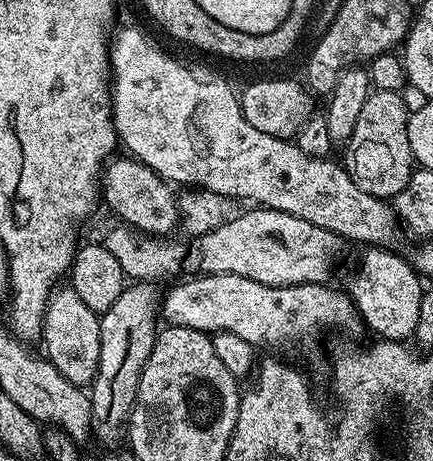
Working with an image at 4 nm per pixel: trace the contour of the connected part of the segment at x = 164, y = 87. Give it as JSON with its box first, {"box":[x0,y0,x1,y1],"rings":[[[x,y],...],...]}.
{"box":[110,29,398,248],"rings":[[[143,29],[128,30],[128,34],[120,34],[120,42],[116,42],[116,66],[110,70],[110,101],[112,104],[112,122],[116,125],[116,137],[122,143],[129,155],[136,161],[146,164],[156,174],[159,174],[165,182],[177,184],[181,182],[184,188],[199,188],[209,190],[212,193],[220,195],[224,200],[237,200],[236,198],[249,198],[249,203],[257,207],[268,207],[270,209],[281,210],[290,213],[292,216],[301,217],[302,220],[309,221],[318,228],[328,229],[336,233],[343,240],[352,242],[365,242],[363,245],[368,248],[388,248],[393,244],[398,231],[398,222],[394,217],[394,210],[387,201],[376,199],[367,192],[362,192],[354,180],[350,178],[344,166],[339,161],[332,162],[327,157],[311,158],[305,152],[299,150],[295,141],[287,138],[275,138],[266,136],[266,132],[258,132],[254,124],[250,124],[244,119],[244,114],[240,111],[240,99],[237,91],[231,90],[224,82],[207,82],[204,78],[199,78],[196,74],[191,74],[182,63],[176,58],[171,58],[164,50],[159,50],[146,35]]]}

